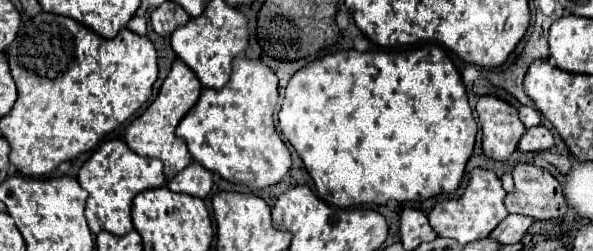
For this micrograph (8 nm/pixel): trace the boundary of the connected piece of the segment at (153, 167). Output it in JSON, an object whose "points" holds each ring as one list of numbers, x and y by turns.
{"points":[[112,139,100,143,100,147,92,153,92,157,82,165,78,173,78,183,88,191,86,201,86,221,94,235,102,229,112,235,126,235,132,227,132,199,148,189,162,187,166,183,160,159,150,159,134,153,122,139]]}

